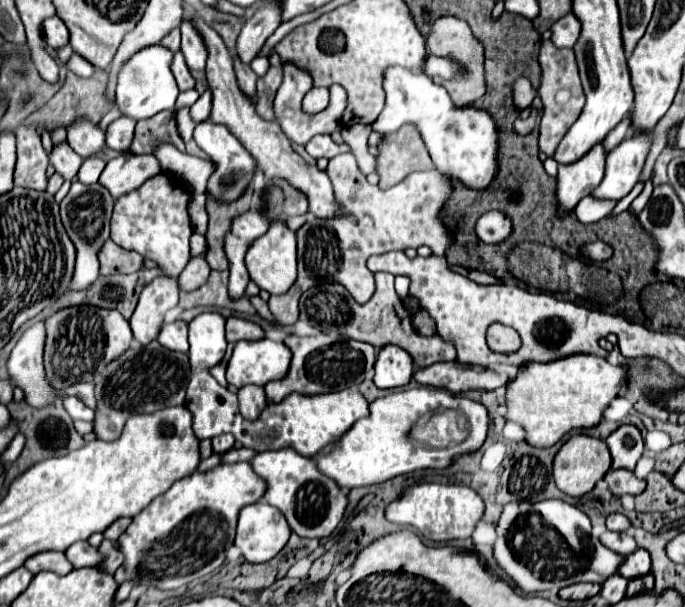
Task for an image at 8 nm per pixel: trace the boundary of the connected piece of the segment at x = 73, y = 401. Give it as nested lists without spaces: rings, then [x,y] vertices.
[[[65,398],[63,406],[73,420],[87,420],[87,422],[93,420],[93,410],[87,408],[79,398]]]

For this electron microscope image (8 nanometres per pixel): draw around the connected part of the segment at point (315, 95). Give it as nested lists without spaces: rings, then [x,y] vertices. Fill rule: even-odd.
[[[313,88],[313,90],[309,90],[305,94],[303,102],[305,102],[303,106],[305,106],[307,112],[321,112],[327,106],[327,102],[329,102],[329,90],[327,88]],[[307,102],[311,102],[313,106],[307,108]]]

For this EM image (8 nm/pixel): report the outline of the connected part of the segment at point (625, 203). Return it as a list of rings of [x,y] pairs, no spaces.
[[[639,180],[637,184],[635,184],[635,188],[621,200],[621,202],[617,202],[617,206],[613,208],[613,212],[611,214],[619,214],[619,212],[623,212],[623,210],[629,210],[629,206],[631,206],[631,202],[641,194],[641,190],[643,190],[643,186],[645,186],[645,182],[643,180]]]

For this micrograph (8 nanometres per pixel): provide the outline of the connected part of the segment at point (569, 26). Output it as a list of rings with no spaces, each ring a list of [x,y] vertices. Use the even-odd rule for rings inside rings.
[[[567,14],[563,16],[561,20],[557,20],[553,26],[553,44],[559,46],[559,48],[573,48],[579,40],[579,34],[581,34],[581,22],[577,20],[575,14]]]

